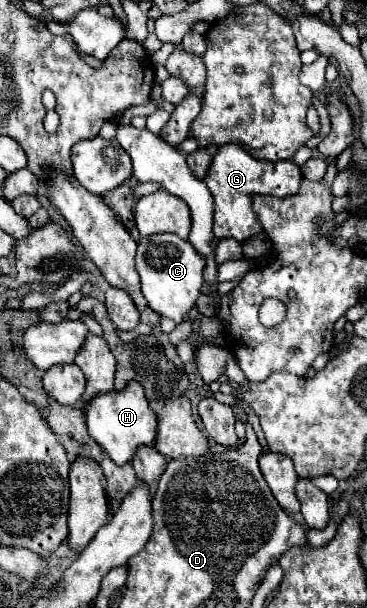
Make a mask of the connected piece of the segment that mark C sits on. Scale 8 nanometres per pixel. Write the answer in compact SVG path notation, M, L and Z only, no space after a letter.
M155 234L153 238L139 240L135 266L141 276L141 290L147 298L147 304L159 316L171 318L177 324L183 322L183 314L193 308L201 294L205 268L203 256L199 256L187 240L177 238L177 234Z

